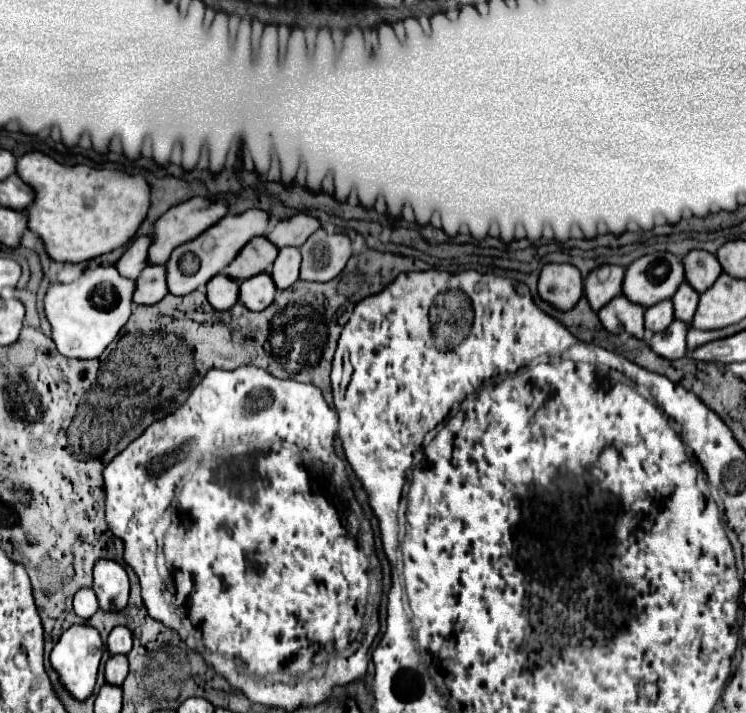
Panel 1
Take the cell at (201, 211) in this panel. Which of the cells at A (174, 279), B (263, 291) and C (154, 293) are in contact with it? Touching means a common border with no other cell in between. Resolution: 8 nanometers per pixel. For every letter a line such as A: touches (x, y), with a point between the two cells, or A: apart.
A: touches (195, 237)
B: apart
C: touches (157, 263)

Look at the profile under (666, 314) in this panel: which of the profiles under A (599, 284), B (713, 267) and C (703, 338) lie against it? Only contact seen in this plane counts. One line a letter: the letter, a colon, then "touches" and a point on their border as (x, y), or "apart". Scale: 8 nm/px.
A: apart
B: apart
C: apart

